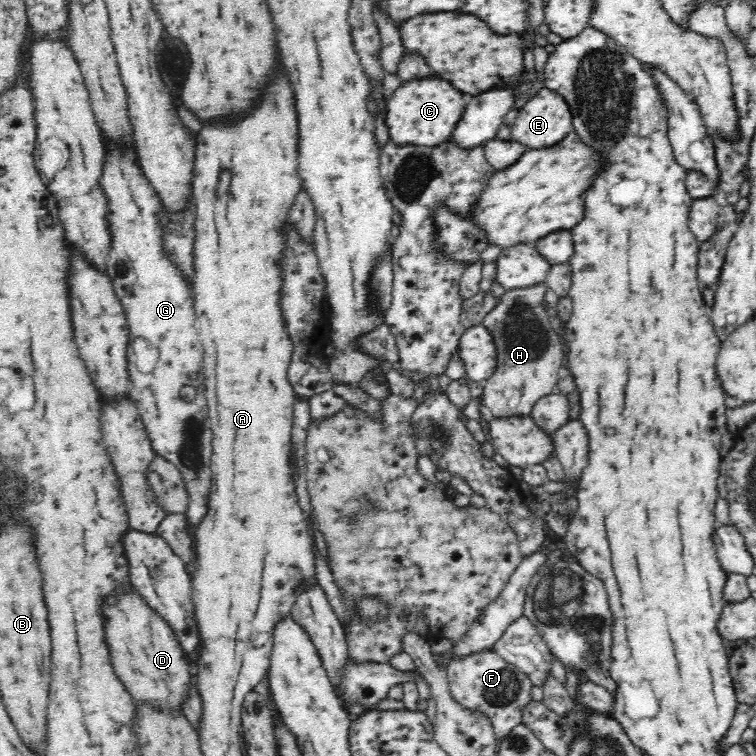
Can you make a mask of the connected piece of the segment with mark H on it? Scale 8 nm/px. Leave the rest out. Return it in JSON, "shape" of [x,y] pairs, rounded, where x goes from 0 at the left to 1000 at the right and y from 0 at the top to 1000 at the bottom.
{"shape":[[[712,372],[700,380],[675,382],[657,394],[653,407],[638,422],[638,430],[648,438],[657,460],[656,489],[648,500],[636,505],[640,517],[638,534],[648,541],[653,552],[700,549],[712,529],[737,519],[735,505],[738,505],[738,489],[746,479],[746,460],[725,423],[724,401],[720,397],[722,384],[725,378],[720,372]]]}

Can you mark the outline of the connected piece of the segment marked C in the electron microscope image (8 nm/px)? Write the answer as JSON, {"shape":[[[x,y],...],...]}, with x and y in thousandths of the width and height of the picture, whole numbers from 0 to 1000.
{"shape":[[[558,103],[558,106],[542,106],[532,110],[521,119],[516,131],[509,138],[509,157],[515,188],[522,193],[558,193],[563,196],[579,196],[595,183],[597,175],[606,164],[616,136],[611,132],[612,123],[603,119],[594,108],[583,103]]]}

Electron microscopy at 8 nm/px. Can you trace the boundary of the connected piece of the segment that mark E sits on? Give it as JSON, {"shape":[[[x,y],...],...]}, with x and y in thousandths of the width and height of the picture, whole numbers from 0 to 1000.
{"shape":[[[718,115],[687,146],[680,164],[677,164],[677,185],[692,190],[698,197],[725,196],[746,185],[757,175],[757,159],[751,136],[743,127]]]}

